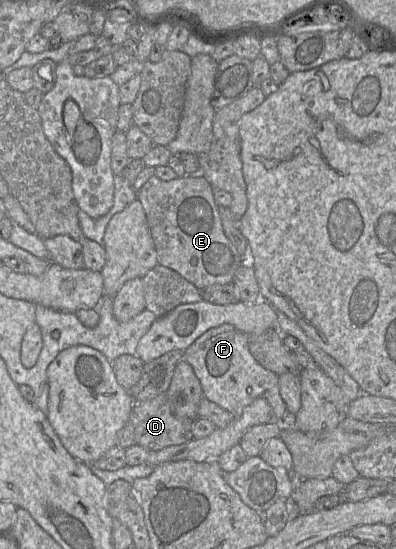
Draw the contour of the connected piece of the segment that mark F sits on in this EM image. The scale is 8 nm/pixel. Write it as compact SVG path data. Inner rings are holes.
M222 324L207 330L184 351L184 359L199 379L203 397L235 417L240 416L244 408L257 398L264 398L269 403L275 421L286 416L287 408L280 395L278 376L255 360L249 350L248 335L233 325Z

